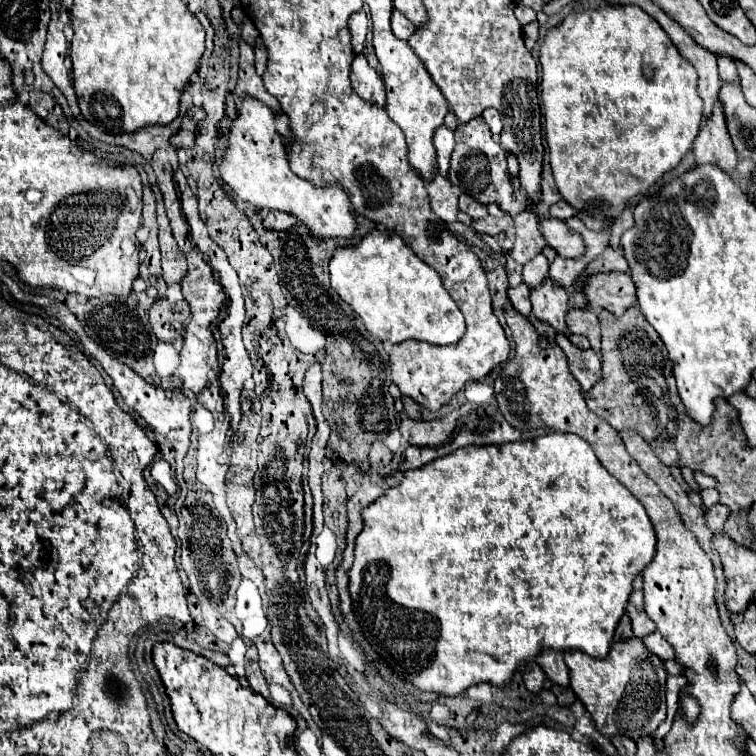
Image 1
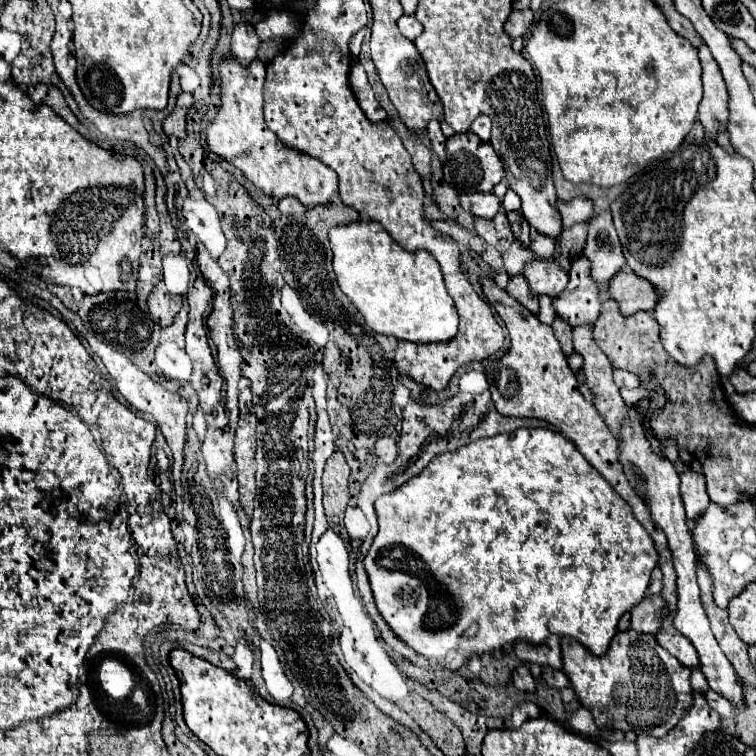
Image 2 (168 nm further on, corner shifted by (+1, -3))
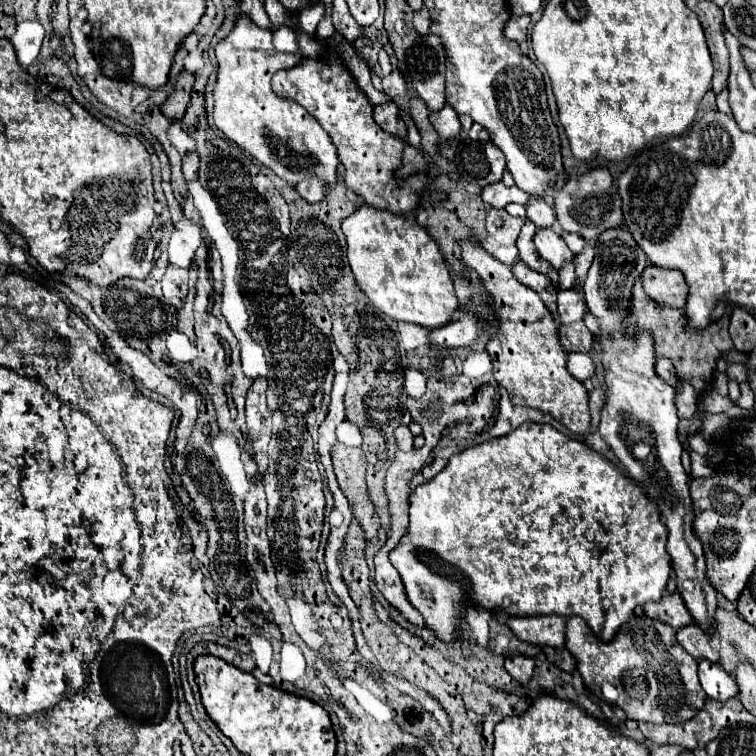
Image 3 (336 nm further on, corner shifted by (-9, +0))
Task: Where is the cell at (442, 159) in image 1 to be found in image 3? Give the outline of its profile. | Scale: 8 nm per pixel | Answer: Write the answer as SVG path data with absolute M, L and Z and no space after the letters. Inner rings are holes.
M448 104L440 112L430 114L430 122L436 128L436 132L440 134L440 140L458 140L458 136L462 134L458 114Z

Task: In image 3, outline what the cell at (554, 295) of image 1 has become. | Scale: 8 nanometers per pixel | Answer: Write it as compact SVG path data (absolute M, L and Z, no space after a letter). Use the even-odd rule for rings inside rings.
M538 228L536 236L534 236L534 244L538 248L540 258L544 258L554 270L560 270L566 262L570 262L574 258L574 254L570 252L570 248L566 248L564 240L560 238L560 234L556 230Z

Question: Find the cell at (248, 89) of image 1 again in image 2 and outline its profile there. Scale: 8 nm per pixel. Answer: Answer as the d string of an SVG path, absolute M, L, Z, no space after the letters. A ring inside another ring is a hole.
M236 23L234 31L232 31L232 53L236 59L240 59L240 63L248 65L258 51L260 39L256 35L254 25L250 23Z

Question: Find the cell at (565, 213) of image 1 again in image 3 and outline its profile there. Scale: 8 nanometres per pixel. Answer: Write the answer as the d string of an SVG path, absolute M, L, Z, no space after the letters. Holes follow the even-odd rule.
M594 168L594 172L588 172L578 178L570 178L562 188L558 188L554 192L554 208L562 230L576 232L584 240L594 240L606 228L620 226L622 224L620 196L610 186L612 186L610 172L606 168Z

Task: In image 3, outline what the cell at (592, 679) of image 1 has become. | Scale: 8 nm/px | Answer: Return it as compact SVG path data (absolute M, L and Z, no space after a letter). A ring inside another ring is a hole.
M632 616L612 642L602 642L582 618L568 618L566 648L576 658L586 688L596 698L602 698L602 682L610 682L618 690L616 706L622 708L630 720L682 724L696 716L706 700L706 694L698 684L698 662L678 644L676 630L660 620Z

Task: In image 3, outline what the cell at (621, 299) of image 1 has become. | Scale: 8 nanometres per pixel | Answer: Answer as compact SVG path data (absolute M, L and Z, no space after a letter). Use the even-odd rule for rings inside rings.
M648 266L642 272L642 288L660 306L670 306L682 310L686 304L688 288L682 272L678 270L662 270L656 266Z

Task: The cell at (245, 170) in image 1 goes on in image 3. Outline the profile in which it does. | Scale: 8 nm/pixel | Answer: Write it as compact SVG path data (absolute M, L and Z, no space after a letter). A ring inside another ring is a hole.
M242 18L236 22L234 30L230 32L228 38L224 38L216 46L216 60L218 60L218 82L214 88L214 124L216 128L234 144L238 144L244 152L248 152L252 158L256 158L260 164L268 166L276 176L280 176L284 182L290 186L296 186L302 182L308 172L318 176L326 186L336 182L336 172L338 172L338 154L336 148L330 140L330 136L322 130L322 126L304 110L298 108L296 104L290 104L288 100L278 100L270 88L272 76L282 70L298 64L300 54L282 54L276 52L272 46L272 30L262 30L250 20Z

